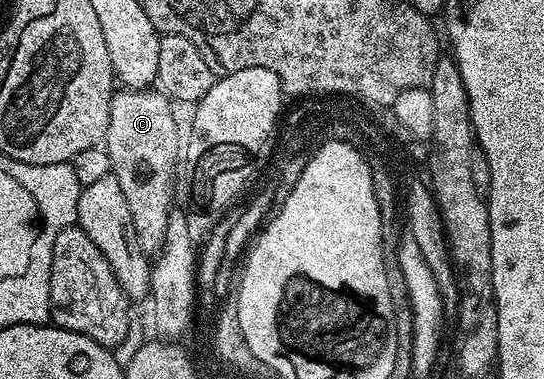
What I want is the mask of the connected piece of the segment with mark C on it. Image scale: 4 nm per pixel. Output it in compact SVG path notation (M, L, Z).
M122 88L110 101L104 145L110 157L112 177L120 184L124 200L128 200L128 212L132 212L132 228L136 228L138 243L147 256L156 254L171 216L170 166L180 158L178 122L174 119L173 109L175 107L170 99L154 88Z

